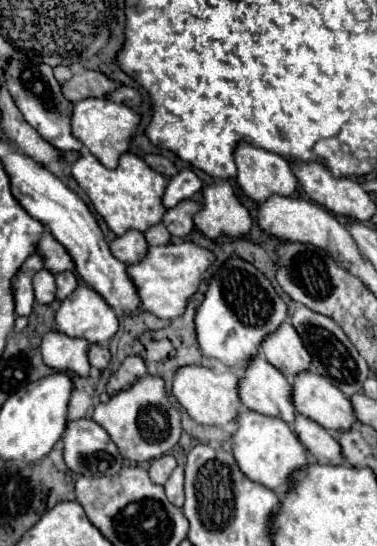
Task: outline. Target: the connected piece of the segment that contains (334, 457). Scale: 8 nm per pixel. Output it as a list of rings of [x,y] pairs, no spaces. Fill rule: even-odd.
[[[302,414],[296,416],[294,430],[314,460],[320,460],[320,464],[344,464],[344,456],[340,456],[340,444],[336,444],[332,432]]]

